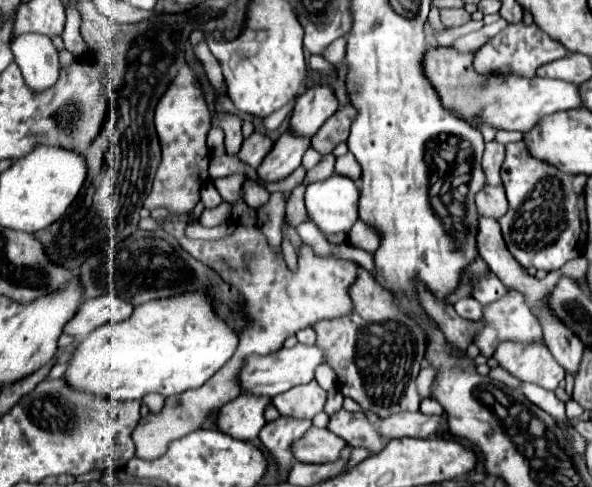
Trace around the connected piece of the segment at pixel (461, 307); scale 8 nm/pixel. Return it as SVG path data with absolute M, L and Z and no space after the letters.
M464 298L464 300L458 300L454 304L456 312L462 316L462 318L468 318L468 320L480 320L482 316L482 304L474 298Z

